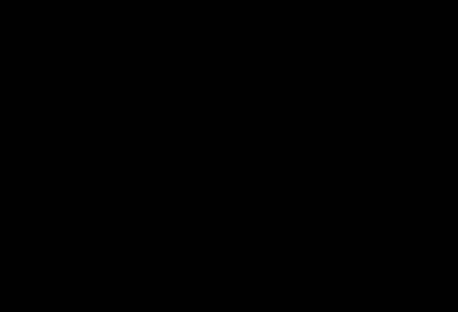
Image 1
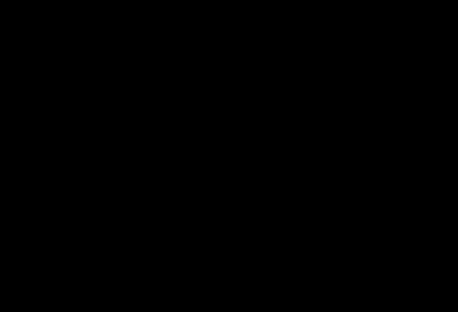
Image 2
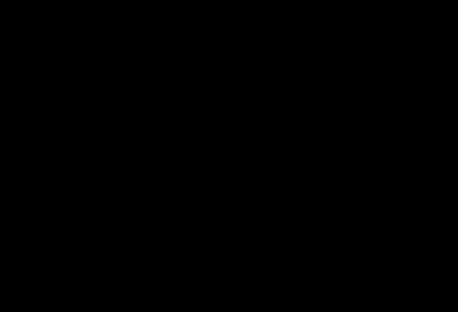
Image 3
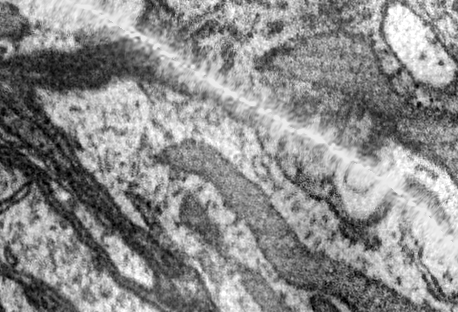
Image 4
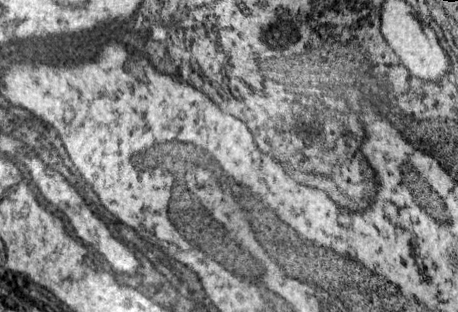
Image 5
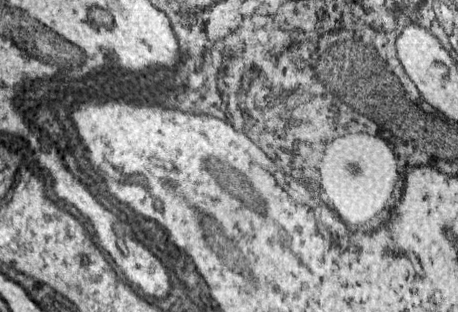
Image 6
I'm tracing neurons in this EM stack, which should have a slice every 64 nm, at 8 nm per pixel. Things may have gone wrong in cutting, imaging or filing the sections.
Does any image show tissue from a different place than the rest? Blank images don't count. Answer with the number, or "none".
none

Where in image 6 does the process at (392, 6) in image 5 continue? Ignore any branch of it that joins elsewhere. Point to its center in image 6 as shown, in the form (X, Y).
(445, 85)

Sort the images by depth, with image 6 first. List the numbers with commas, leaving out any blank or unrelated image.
6, 4, 5

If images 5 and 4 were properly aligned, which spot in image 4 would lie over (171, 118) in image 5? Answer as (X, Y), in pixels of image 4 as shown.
(180, 123)

